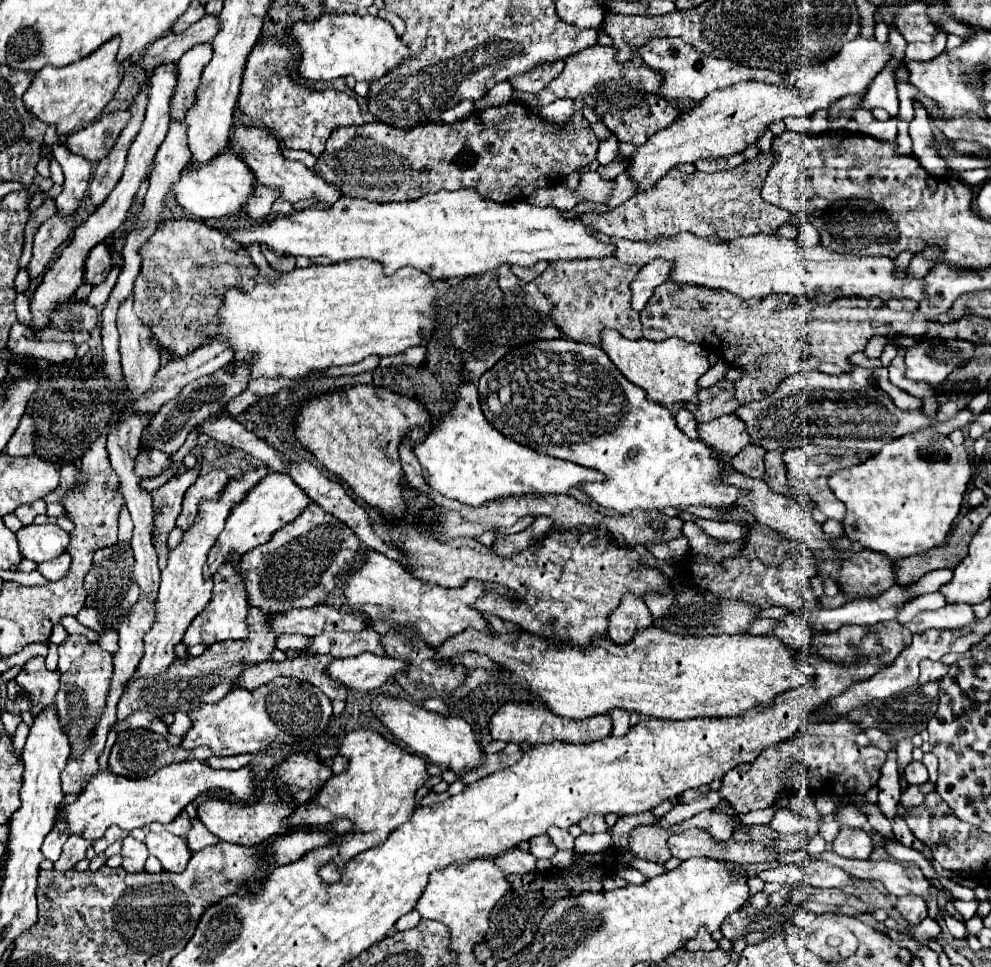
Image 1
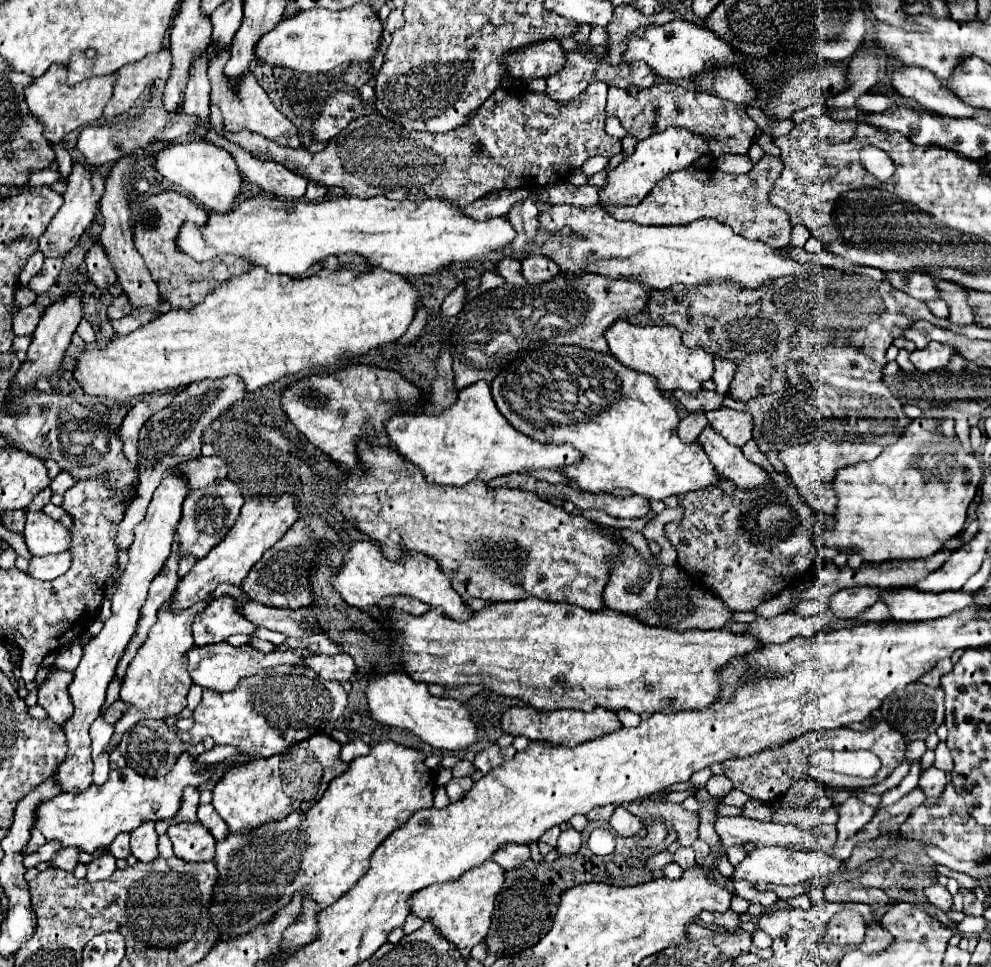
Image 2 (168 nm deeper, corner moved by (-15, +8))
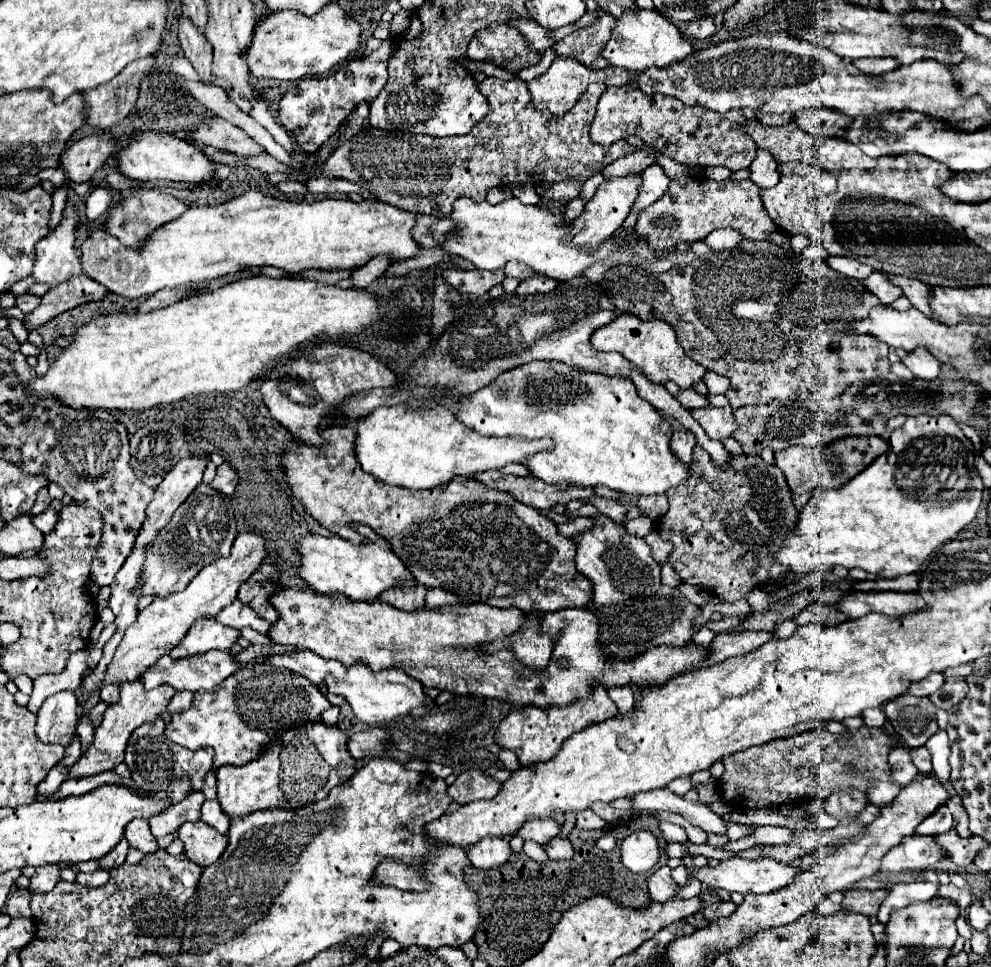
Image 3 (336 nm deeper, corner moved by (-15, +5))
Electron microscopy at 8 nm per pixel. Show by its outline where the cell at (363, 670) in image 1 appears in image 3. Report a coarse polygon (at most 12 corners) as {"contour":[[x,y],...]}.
{"contour":[[310,650],[280,654],[280,668],[316,686],[328,674],[344,680],[344,664]]}

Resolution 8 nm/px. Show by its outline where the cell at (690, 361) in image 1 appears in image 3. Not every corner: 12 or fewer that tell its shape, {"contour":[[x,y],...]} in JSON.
{"contour":[[630,314],[592,334],[598,352],[618,352],[650,382],[680,388],[704,380],[676,332]]}

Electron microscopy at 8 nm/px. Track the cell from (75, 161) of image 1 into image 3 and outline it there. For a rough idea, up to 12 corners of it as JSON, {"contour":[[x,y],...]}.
{"contour":[[66,200],[60,224],[36,244],[32,276],[56,286],[82,272],[78,208]]}

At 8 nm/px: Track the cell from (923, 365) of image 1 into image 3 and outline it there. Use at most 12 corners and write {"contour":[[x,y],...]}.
{"contour":[[924,348],[910,352],[902,362],[916,378],[934,380],[940,360]]}

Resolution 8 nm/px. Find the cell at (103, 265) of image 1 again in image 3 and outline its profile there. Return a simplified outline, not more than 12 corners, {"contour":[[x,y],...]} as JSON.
{"contour":[[86,274],[50,288],[24,326],[38,328],[70,308],[102,300],[108,290]]}

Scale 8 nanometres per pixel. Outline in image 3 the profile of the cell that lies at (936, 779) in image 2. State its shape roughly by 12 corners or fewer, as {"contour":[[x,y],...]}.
{"contour":[[940,806],[930,814],[916,834],[934,836],[952,828],[950,808]]}

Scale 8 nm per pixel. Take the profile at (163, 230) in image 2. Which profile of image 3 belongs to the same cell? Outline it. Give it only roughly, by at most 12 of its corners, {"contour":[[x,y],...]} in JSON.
{"contour":[[160,190],[122,200],[106,222],[128,248],[188,210]]}

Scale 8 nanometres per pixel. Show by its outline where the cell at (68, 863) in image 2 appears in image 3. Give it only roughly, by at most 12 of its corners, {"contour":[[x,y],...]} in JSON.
{"contour":[[58,864],[40,866],[28,890],[48,892],[60,880]]}

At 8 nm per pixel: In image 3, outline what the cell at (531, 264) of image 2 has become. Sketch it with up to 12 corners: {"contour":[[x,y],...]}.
{"contour":[[534,274],[520,282],[518,294],[546,294],[556,280]]}

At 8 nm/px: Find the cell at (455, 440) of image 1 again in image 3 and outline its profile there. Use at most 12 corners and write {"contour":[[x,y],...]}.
{"contour":[[460,404],[378,408],[364,472],[410,490],[500,470],[552,440],[480,436]]}

